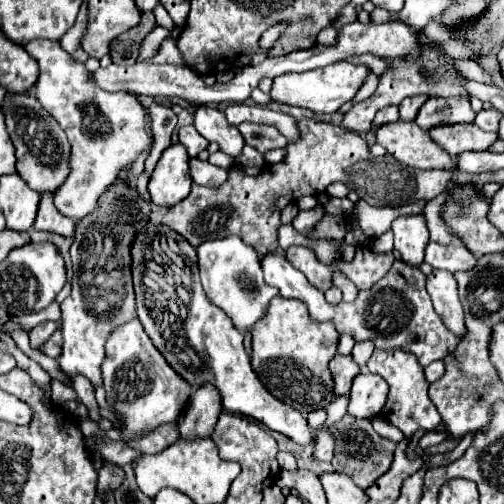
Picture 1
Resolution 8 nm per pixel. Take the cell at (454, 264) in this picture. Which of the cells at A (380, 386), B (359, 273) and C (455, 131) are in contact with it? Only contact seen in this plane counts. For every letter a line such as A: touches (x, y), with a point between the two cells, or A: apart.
A: apart
B: apart
C: apart

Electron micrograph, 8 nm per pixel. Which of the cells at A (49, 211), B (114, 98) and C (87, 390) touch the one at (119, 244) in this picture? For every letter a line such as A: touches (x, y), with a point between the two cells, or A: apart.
A: touches (74, 228)
B: touches (100, 203)
C: touches (84, 378)

